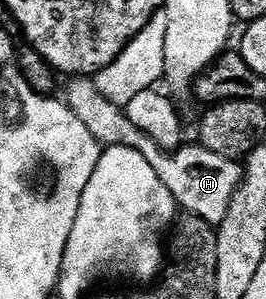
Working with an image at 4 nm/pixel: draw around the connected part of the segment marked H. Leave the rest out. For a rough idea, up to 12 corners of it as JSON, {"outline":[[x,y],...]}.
{"outline":[[92,79],[63,95],[105,148],[143,154],[178,209],[221,225],[238,161],[200,146],[168,152]]}

